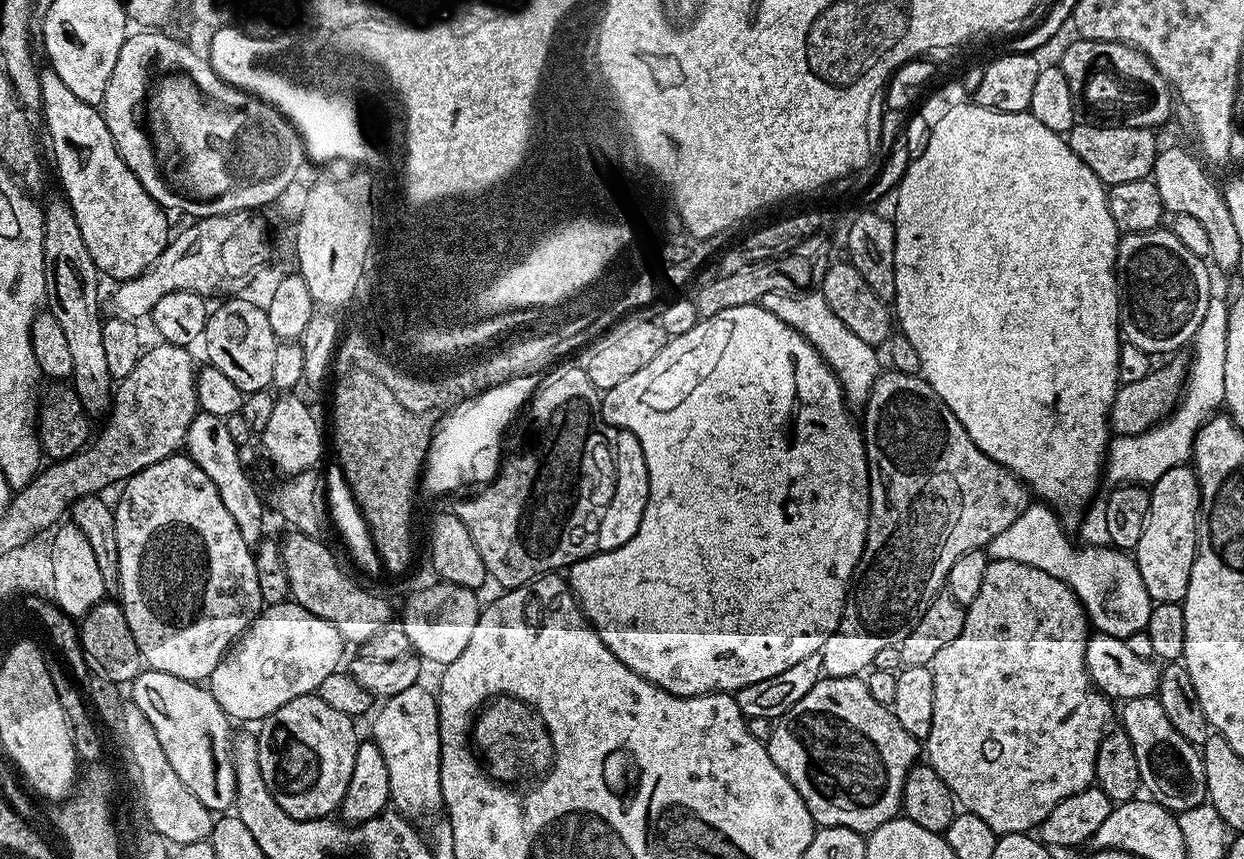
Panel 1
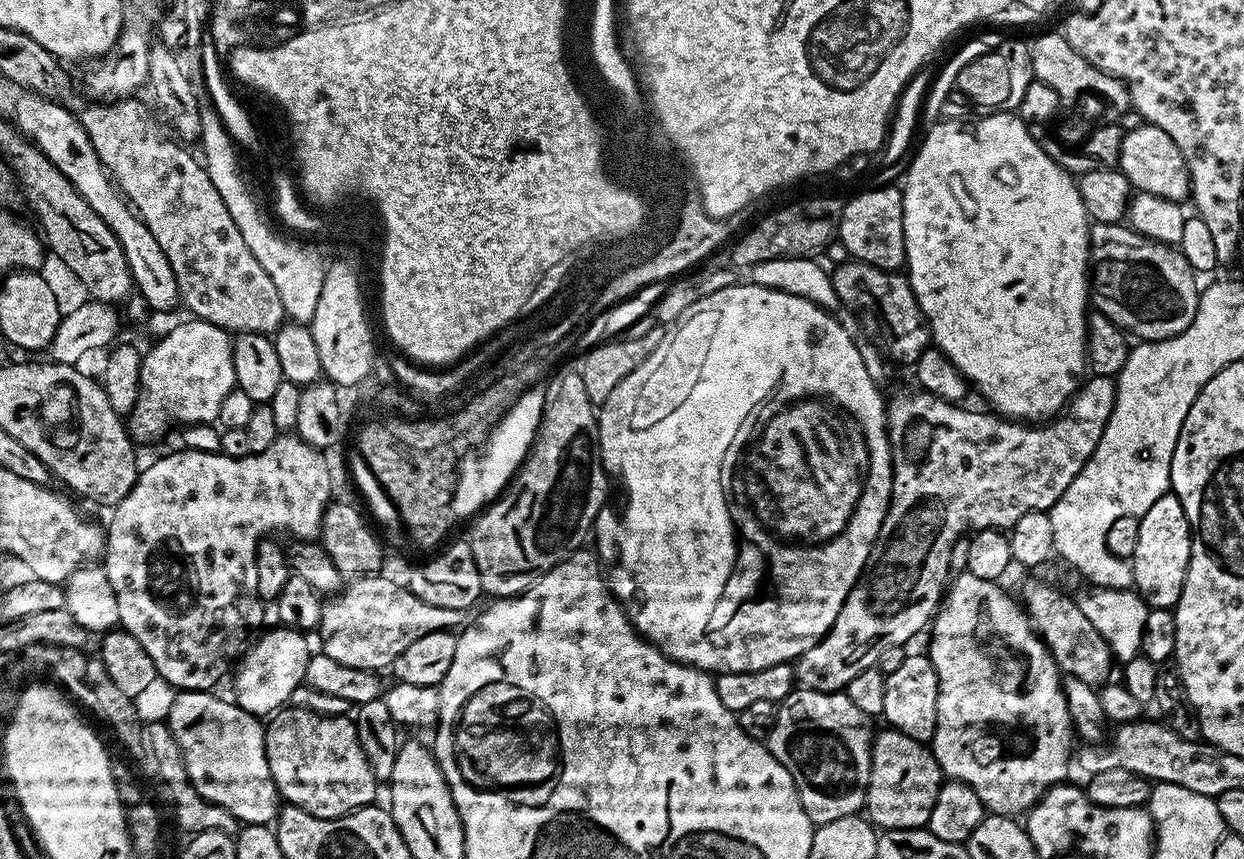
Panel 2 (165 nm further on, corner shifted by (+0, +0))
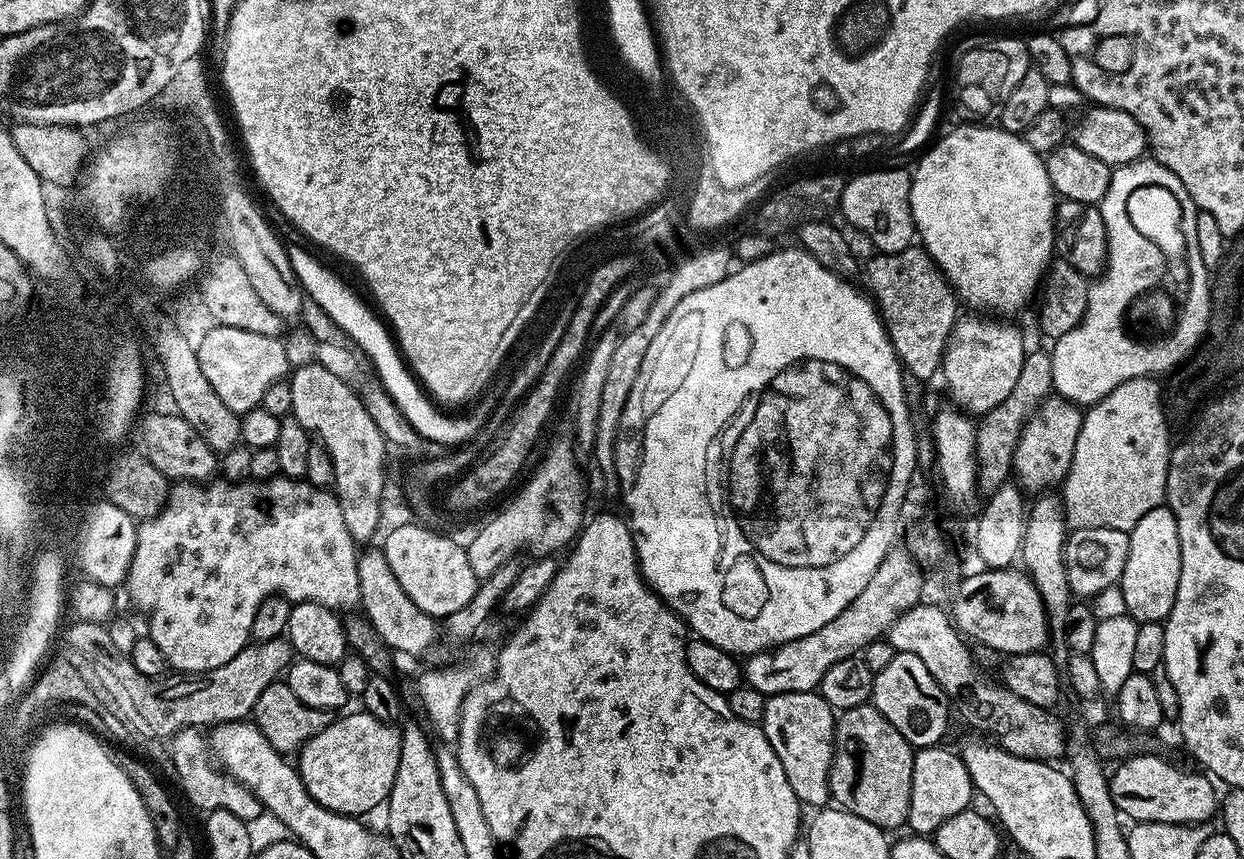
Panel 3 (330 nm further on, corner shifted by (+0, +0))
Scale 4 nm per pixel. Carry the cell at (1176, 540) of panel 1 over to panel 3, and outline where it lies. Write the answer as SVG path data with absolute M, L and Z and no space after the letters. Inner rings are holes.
M1166 506L1155 508L1138 518L1128 533L1128 541L1130 554L1118 585L1118 593L1124 599L1123 611L1140 624L1159 624L1167 620L1170 610L1174 610L1174 598L1178 594L1182 566L1178 522Z

